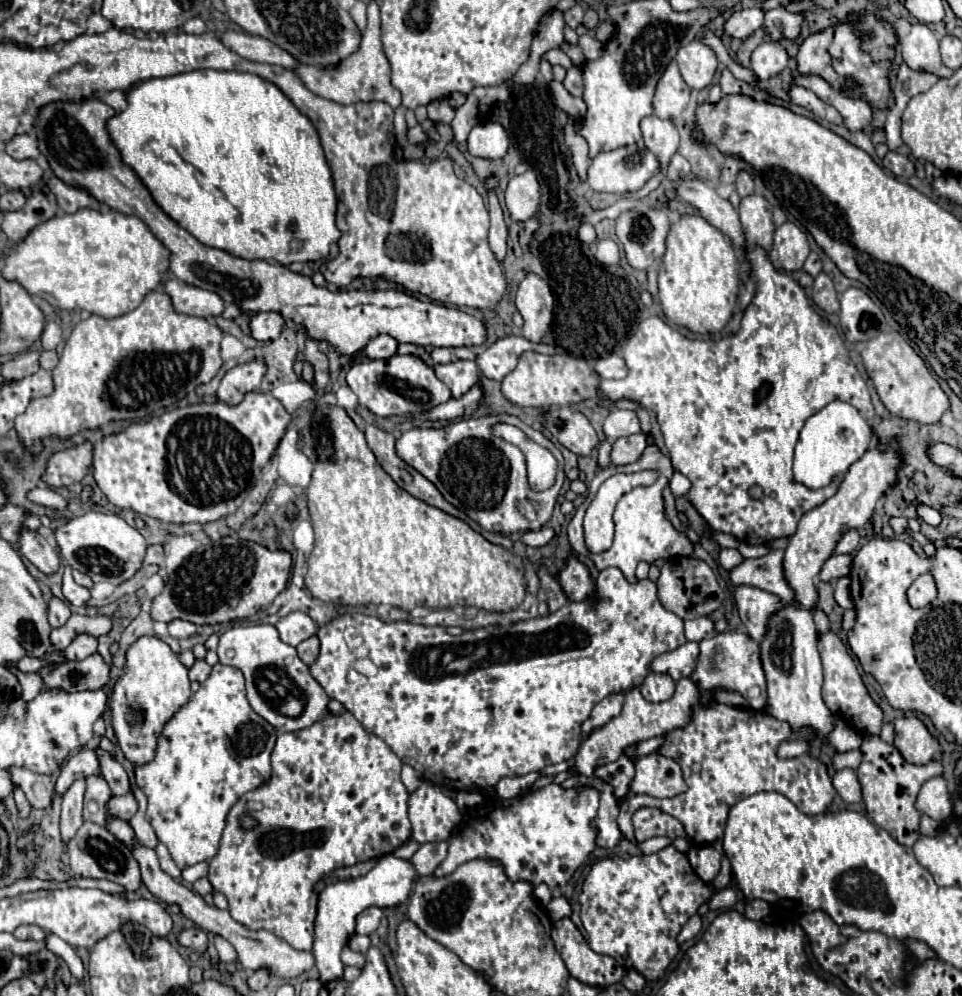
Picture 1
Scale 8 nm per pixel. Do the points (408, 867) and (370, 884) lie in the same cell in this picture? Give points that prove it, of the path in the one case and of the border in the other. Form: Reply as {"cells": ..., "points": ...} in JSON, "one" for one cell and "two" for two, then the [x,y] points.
{"cells":"one","points":[[389,874]]}

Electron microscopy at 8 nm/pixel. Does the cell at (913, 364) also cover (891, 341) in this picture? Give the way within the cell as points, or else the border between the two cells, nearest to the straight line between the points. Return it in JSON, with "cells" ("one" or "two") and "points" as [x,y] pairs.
{"cells":"one","points":[[898,358]]}

